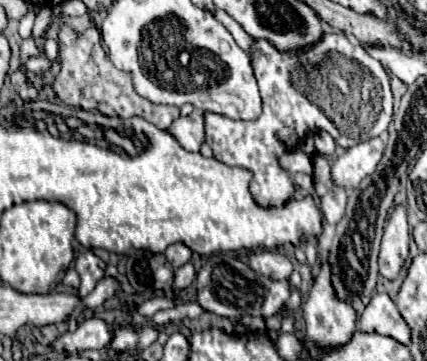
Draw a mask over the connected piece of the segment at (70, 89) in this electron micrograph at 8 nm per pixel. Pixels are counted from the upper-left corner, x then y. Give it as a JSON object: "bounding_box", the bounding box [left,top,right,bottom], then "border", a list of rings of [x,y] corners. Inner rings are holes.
{"bounding_box":[55,26,179,128],"border":[[[63,26],[59,32],[61,46],[61,72],[55,78],[55,92],[67,106],[81,106],[83,110],[99,110],[105,116],[133,118],[141,116],[157,128],[169,128],[169,124],[179,116],[177,106],[159,106],[139,96],[131,84],[131,74],[117,70],[101,44],[101,34],[95,26],[83,34],[75,34],[69,26]]]}

